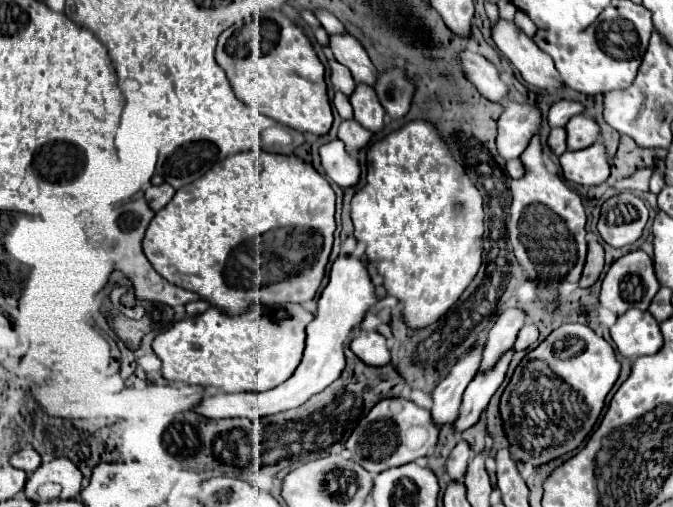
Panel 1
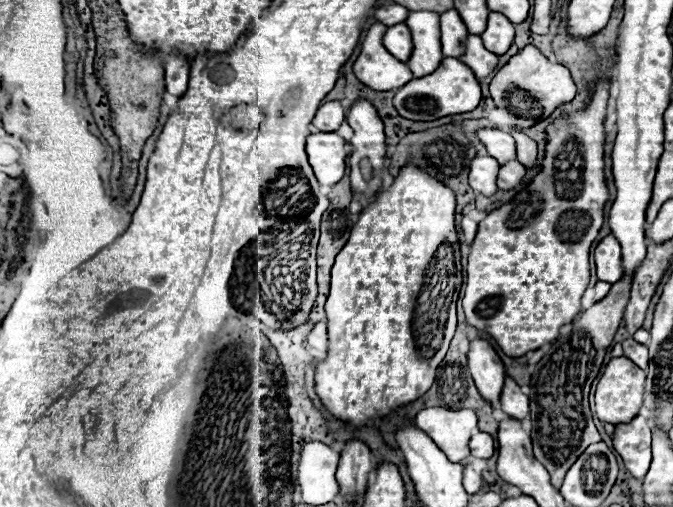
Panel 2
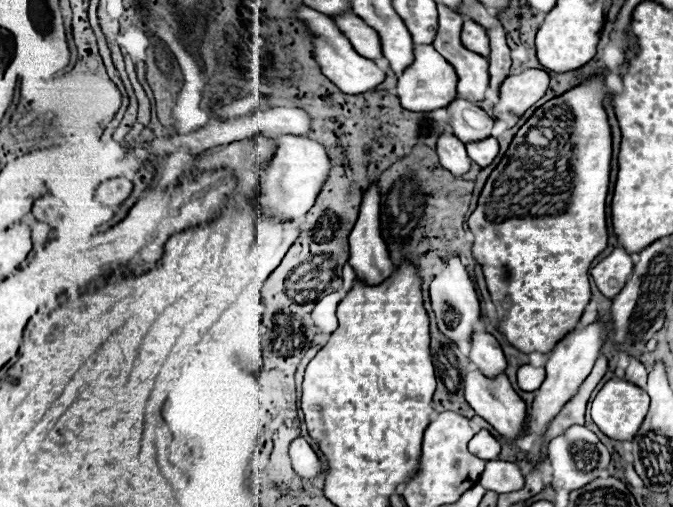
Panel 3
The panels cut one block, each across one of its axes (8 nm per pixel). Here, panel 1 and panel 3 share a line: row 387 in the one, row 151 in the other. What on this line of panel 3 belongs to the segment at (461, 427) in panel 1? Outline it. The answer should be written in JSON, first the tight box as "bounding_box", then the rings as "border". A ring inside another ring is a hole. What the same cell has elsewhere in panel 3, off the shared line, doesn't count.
{"bounding_box":[466,138,500,168],"border":[[[490,138],[490,140],[480,140],[478,144],[466,144],[466,150],[468,150],[468,156],[484,168],[484,166],[492,164],[494,158],[498,156],[500,144],[496,138]]]}

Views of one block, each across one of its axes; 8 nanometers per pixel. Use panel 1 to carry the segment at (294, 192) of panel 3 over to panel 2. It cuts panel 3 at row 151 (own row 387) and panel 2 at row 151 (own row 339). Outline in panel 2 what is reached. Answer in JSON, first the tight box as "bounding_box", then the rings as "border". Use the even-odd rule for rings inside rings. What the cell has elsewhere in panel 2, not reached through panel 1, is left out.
{"bounding_box":[306,132,348,186],"border":[[[316,132],[308,136],[306,152],[322,186],[334,186],[344,178],[348,158],[344,144],[344,138],[336,132]]]}

